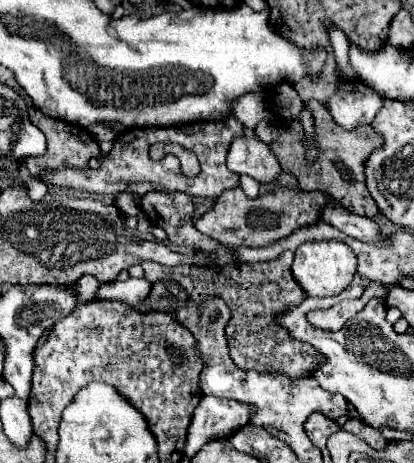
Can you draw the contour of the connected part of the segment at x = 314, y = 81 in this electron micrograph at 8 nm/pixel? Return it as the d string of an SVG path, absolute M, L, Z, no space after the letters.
M328 52L328 60L324 66L324 72L318 78L304 78L300 80L294 88L298 92L298 96L302 98L302 102L310 102L310 100L318 100L324 102L324 98L330 98L336 92L336 58L332 52Z

